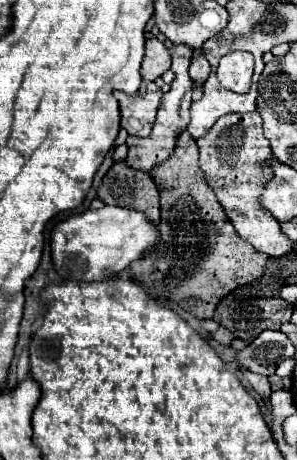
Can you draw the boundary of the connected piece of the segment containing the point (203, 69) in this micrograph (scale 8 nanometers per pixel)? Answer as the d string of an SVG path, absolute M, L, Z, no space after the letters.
M201 49L193 51L193 59L191 59L191 67L189 67L189 75L195 81L195 85L203 85L205 79L211 73L211 65L207 63L207 59L203 57Z

